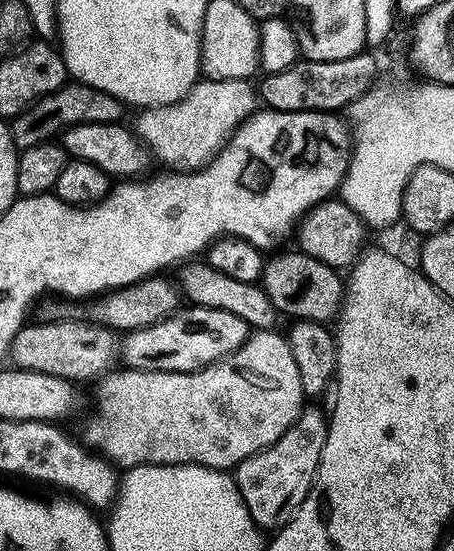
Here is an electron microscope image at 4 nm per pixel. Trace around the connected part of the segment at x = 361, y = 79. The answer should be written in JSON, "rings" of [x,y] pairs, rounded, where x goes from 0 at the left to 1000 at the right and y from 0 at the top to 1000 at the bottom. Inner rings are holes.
{"rings":[[[797,93],[771,103],[767,111],[676,111],[659,107],[641,122],[612,132],[586,132],[573,143],[570,183],[581,196],[606,201],[676,201],[692,198],[705,205],[729,205],[758,200],[784,176],[795,176],[806,163],[822,158],[833,145],[830,111],[819,103],[819,94]]]}

